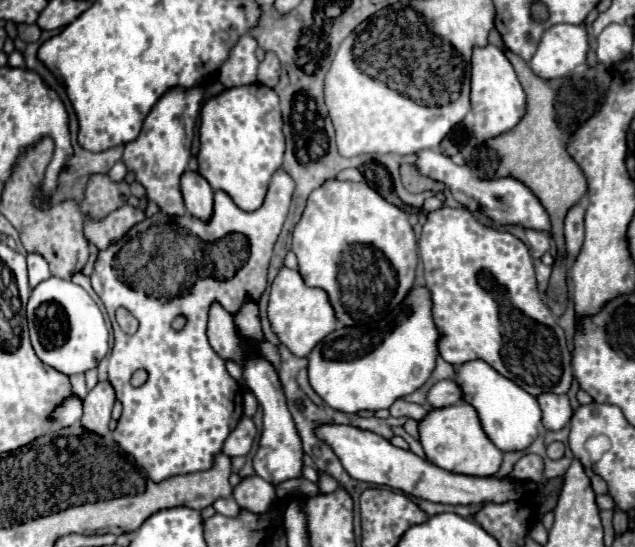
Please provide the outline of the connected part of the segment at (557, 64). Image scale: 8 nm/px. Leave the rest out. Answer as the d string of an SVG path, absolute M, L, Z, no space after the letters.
M556 24L548 28L538 44L530 68L540 78L560 78L586 62L586 24Z

